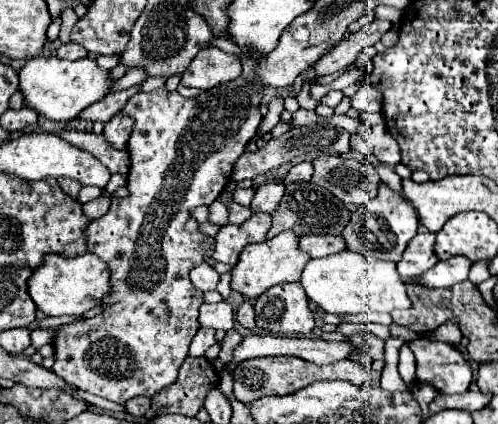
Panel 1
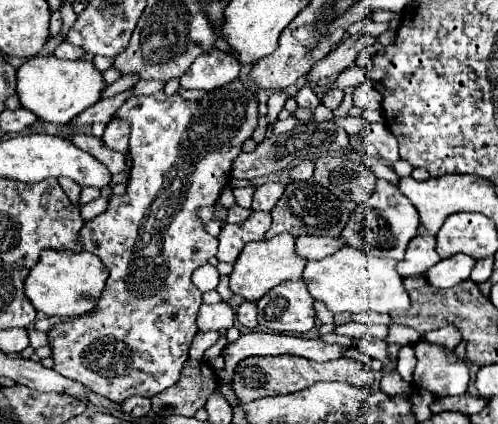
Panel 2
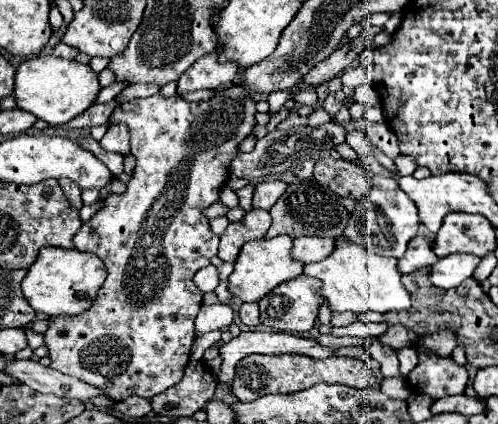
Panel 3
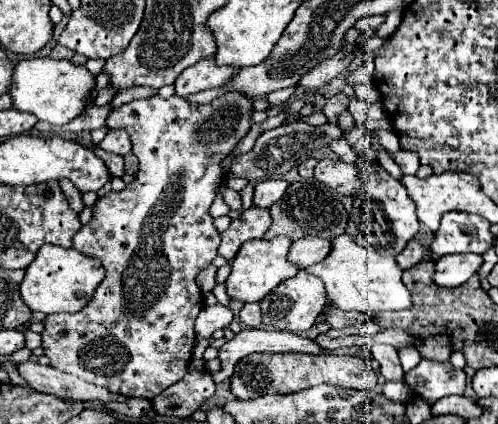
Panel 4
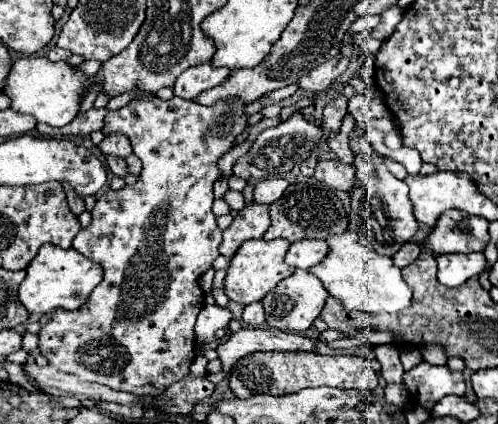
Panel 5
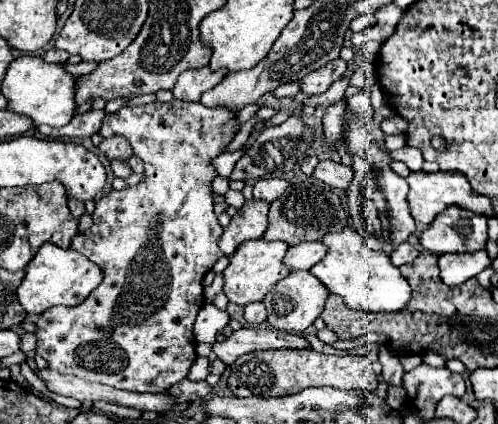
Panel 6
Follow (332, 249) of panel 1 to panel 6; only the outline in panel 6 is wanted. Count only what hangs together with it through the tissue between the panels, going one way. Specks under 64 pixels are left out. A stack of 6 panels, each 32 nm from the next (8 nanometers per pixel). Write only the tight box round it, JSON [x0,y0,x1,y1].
[284,242,326,270]

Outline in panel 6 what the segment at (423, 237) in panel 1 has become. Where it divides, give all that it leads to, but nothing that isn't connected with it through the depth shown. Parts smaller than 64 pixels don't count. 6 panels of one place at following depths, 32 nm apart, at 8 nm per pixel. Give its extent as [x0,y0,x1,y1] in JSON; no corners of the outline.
[390,242,418,266]

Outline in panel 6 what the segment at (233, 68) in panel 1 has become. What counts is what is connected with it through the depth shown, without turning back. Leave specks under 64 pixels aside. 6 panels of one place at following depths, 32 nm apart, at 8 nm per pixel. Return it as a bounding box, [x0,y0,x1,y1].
[172,66,228,102]

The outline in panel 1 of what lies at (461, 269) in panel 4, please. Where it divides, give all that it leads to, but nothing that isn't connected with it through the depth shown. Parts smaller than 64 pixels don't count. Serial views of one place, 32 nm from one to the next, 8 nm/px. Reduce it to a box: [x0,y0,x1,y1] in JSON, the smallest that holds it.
[404,256,472,288]

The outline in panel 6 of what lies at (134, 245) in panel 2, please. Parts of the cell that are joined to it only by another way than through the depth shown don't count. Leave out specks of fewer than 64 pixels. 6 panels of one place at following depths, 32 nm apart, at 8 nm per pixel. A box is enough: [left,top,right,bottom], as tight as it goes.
[36,98,238,394]

